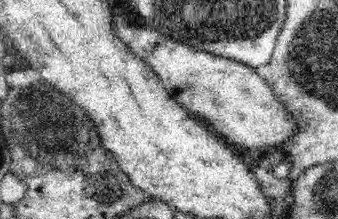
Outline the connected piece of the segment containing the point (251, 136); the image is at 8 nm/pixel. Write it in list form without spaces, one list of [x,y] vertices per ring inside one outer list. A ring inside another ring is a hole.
[[[117,16],[115,18],[115,29],[119,39],[127,43],[131,52],[142,58],[153,69],[153,72],[164,84],[164,88],[169,95],[182,107],[195,114],[203,114],[205,118],[211,118],[209,122],[215,126],[213,131],[216,135],[221,134],[229,138],[233,144],[243,148],[255,148],[255,150],[279,150],[297,130],[297,121],[287,113],[287,108],[276,93],[272,90],[272,85],[265,79],[259,77],[254,68],[243,63],[232,61],[215,54],[197,50],[187,46],[182,42],[177,42],[157,32],[155,28],[135,28],[129,26],[125,18]]]

